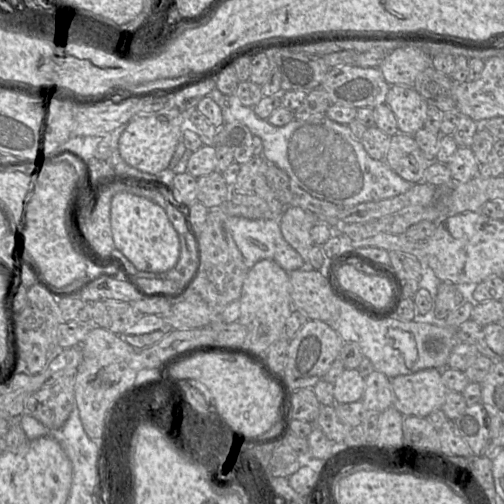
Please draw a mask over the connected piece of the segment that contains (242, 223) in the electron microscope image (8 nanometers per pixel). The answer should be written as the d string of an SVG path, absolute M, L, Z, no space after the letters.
M227 218L231 232L247 267L269 259L291 273L305 267L302 256L284 239L278 219Z

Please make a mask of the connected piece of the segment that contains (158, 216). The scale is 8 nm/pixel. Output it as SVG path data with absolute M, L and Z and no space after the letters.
M119 192L111 200L110 224L116 249L138 270L167 272L176 266L180 255L179 234L165 209L157 203L130 192Z

